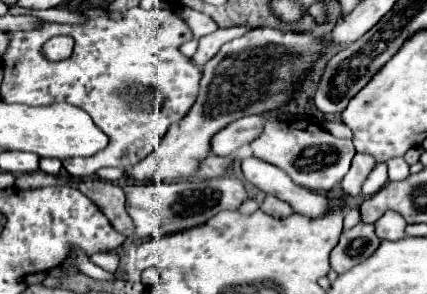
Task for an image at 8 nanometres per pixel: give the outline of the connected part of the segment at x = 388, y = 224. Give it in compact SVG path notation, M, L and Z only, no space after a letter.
M386 212L386 216L382 216L376 222L376 232L382 240L400 240L406 236L404 228L406 228L406 220L402 220L402 216L394 214L394 212Z

